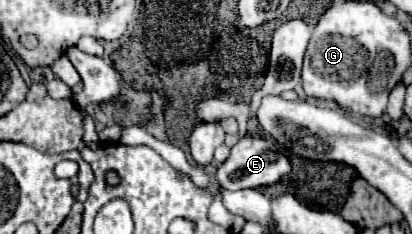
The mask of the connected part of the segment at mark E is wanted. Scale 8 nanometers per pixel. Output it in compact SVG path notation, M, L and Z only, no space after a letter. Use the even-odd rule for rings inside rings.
M244 136L242 140L238 140L236 146L232 146L232 154L218 168L216 178L220 186L226 190L242 190L242 188L260 188L276 184L282 176L290 174L290 170L292 170L290 160L274 140L266 140L260 136Z

